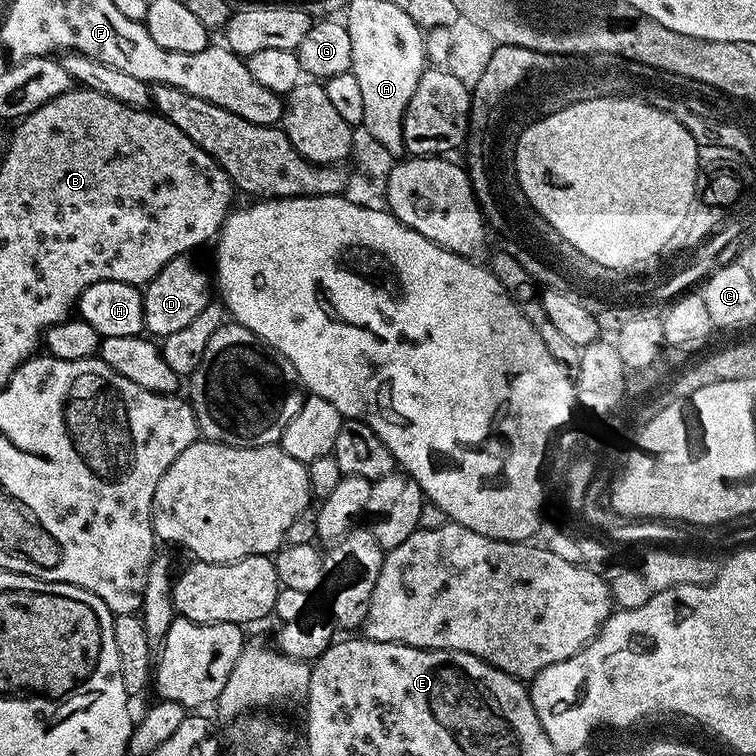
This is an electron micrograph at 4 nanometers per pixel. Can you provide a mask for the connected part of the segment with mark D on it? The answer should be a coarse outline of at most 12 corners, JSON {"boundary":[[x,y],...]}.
{"boundary":[[170,258],[147,284],[144,332],[182,330],[208,303],[210,272]]}

